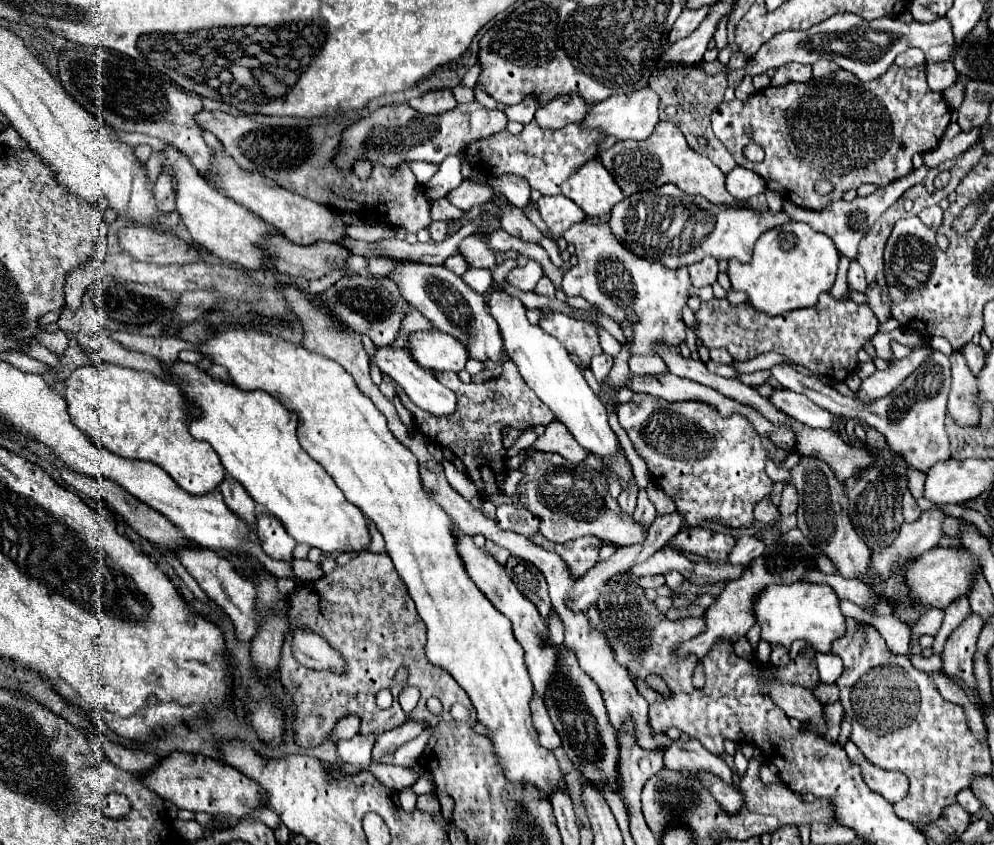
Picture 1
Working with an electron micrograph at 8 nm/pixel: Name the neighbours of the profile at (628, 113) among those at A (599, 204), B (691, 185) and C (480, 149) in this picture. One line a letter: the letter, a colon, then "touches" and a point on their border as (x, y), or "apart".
A: apart
B: touches (640, 140)
C: touches (594, 127)

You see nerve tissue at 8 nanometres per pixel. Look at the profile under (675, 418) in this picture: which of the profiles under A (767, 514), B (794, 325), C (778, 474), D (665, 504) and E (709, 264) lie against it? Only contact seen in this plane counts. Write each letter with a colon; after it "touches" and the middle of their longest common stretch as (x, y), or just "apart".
A: touches (756, 504)
B: apart
C: touches (766, 471)
D: touches (666, 494)
E: apart

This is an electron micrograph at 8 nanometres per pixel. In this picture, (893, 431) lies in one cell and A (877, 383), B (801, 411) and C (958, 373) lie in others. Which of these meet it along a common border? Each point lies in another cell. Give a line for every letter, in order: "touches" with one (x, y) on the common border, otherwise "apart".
A: touches (895, 387)
B: touches (811, 400)
C: touches (949, 385)

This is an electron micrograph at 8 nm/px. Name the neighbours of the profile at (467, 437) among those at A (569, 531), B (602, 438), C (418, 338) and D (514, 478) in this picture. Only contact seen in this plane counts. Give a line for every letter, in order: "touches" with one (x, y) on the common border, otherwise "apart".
A: touches (519, 496)
B: touches (530, 387)
C: touches (443, 370)
D: touches (504, 487)

